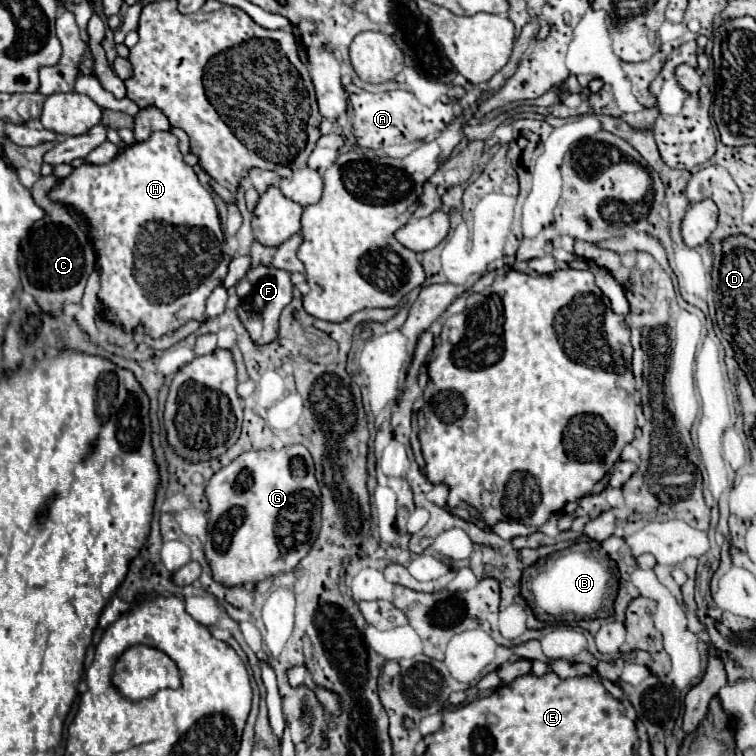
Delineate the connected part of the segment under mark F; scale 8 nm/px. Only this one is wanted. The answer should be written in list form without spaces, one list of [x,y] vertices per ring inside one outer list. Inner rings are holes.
[[[250,268],[248,274],[238,282],[236,292],[240,296],[240,306],[238,306],[238,316],[246,330],[250,332],[252,340],[256,344],[268,344],[276,338],[278,334],[278,316],[284,310],[284,306],[290,304],[292,300],[292,282],[290,282],[290,272],[286,270],[276,270],[276,268]]]

